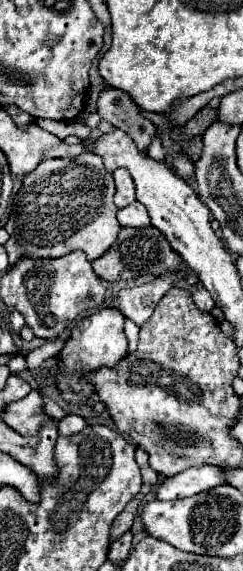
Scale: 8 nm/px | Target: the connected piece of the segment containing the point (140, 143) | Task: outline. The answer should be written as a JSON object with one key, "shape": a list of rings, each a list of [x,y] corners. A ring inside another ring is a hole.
{"shape":[[[107,84],[97,100],[97,114],[115,128],[127,132],[139,150],[147,150],[155,134],[155,124],[141,114],[141,108],[119,88]]]}

